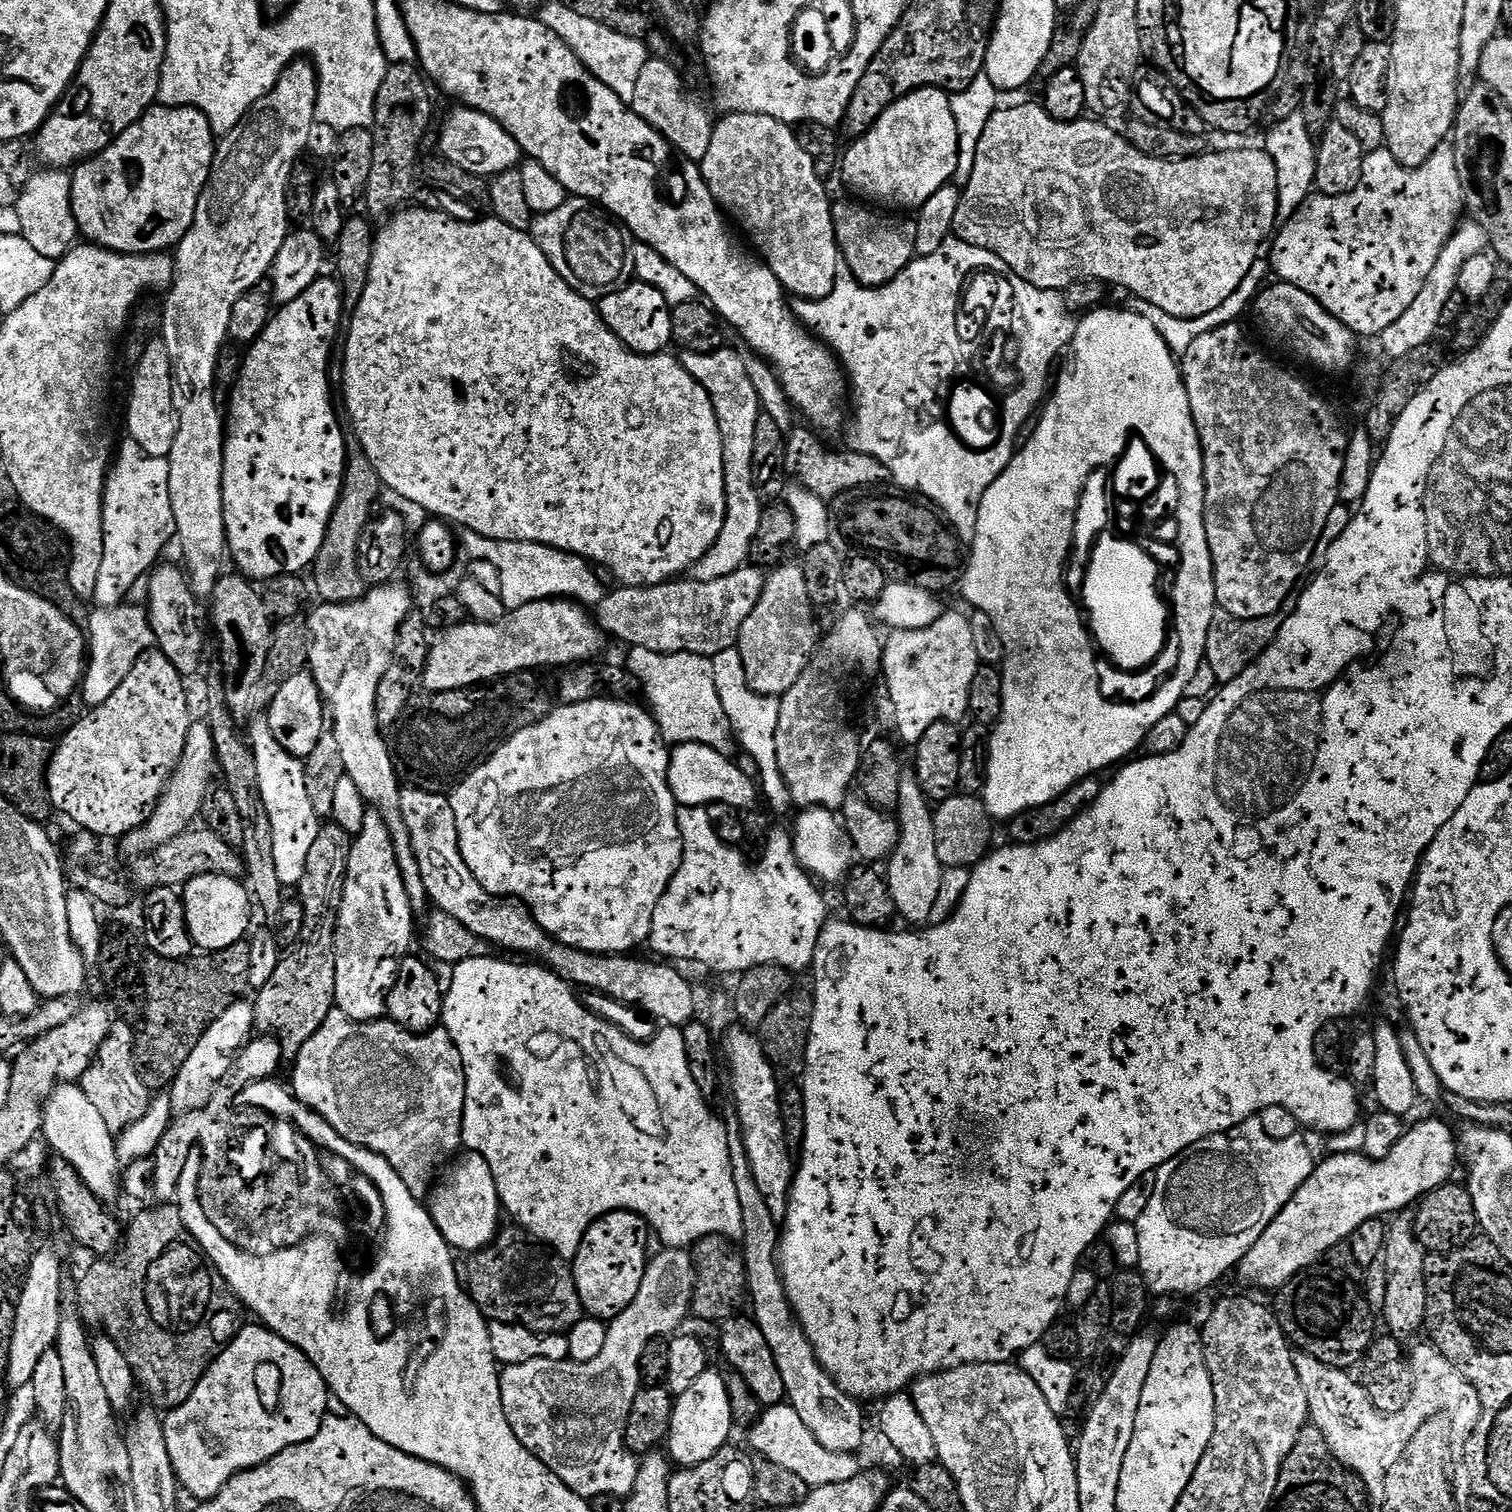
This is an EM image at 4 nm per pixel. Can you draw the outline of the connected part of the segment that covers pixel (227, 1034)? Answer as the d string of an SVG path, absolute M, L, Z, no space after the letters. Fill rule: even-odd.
M237 1002L229 1006L208 1027L206 1034L198 1042L198 1046L194 1046L190 1058L186 1058L170 1092L173 1113L201 1111L205 1107L203 1104L213 1099L220 1080L226 1078L226 1074L232 1068L233 1060L244 1049L244 1045L248 1043L256 1028L256 1009L251 1003L244 1003Z

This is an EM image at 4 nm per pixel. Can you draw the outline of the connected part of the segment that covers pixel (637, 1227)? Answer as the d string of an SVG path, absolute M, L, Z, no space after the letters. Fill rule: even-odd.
M611 1212L595 1220L590 1230L586 1230L582 1238L582 1246L578 1246L578 1254L570 1262L570 1267L574 1282L578 1286L578 1298L589 1317L611 1322L627 1310L630 1302L634 1302L650 1259L648 1236L650 1240L648 1223L633 1212Z

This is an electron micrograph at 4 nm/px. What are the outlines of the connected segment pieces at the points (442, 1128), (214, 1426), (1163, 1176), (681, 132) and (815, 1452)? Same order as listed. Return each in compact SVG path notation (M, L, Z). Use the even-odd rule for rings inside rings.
M334 1010L318 1026L318 1030L302 1046L302 1050L296 1057L292 1068L292 1084L290 1091L292 1095L311 1108L319 1119L329 1124L336 1131L337 1137L346 1142L354 1142L354 1146L362 1146L390 1162L394 1170L398 1170L398 1178L406 1182L406 1190L414 1194L418 1201L427 1201L428 1194L432 1190L432 1185L436 1183L442 1169L461 1151L464 1138L464 1107L466 1106L466 1070L462 1066L462 1054L458 1054L458 1046L450 1038L450 1034L443 1026L437 1026L430 1032L407 1032L402 1026L398 1026L391 1018L381 1018L378 1020L351 1020L345 1012Z
M245 1323L234 1339L225 1346L223 1354L216 1357L216 1360L206 1370L206 1374L198 1382L198 1386L194 1386L194 1394L190 1394L190 1398L186 1398L186 1402L182 1402L182 1406L171 1409L163 1417L166 1450L170 1450L170 1462L176 1471L179 1487L183 1491L185 1488L196 1499L196 1502L213 1500L222 1490L222 1486L229 1484L240 1472L249 1472L252 1468L258 1467L259 1464L264 1464L270 1458L282 1454L282 1450L286 1450L290 1446L298 1446L302 1442L314 1438L314 1434L318 1434L318 1430L324 1425L326 1413L329 1411L329 1409L327 1410L328 1400L330 1401L328 1383L324 1381L320 1371L312 1365L308 1355L295 1348L290 1342L286 1342L286 1338L282 1338L278 1333L265 1328L263 1324L251 1323Z
M1259 1118L1242 1122L1236 1128L1240 1131L1236 1142L1236 1150L1240 1154L1250 1154L1250 1164L1172 1164L1163 1161L1156 1169L1156 1185L1154 1198L1150 1198L1150 1206L1146 1206L1146 1214L1138 1218L1135 1225L1115 1221L1106 1230L1106 1241L1119 1269L1135 1269L1144 1277L1144 1284L1149 1293L1156 1298L1181 1298L1192 1296L1195 1292L1204 1292L1211 1284L1216 1284L1228 1271L1239 1265L1242 1257L1248 1253L1250 1246L1262 1238L1266 1226L1274 1222L1274 1218L1294 1198L1294 1194L1310 1178L1314 1167L1312 1152L1297 1134L1285 1141L1268 1138Z
M645 59L640 66L630 107L634 114L638 114L638 118L642 118L642 122L667 138L683 159L699 162L706 158L706 150L710 150L714 116L684 89L684 80L676 73L674 65L664 60Z
M787 1403L775 1404L772 1408L764 1408L759 1422L751 1428L753 1453L765 1456L770 1462L778 1462L778 1466L798 1474L802 1482L810 1486L829 1484L830 1482L846 1482L850 1478L861 1475L862 1467L851 1452L831 1452L806 1430L806 1422L798 1418L798 1414Z

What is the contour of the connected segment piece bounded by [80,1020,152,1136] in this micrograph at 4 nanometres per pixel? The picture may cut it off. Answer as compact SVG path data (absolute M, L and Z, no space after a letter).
M126 1020L113 1021L111 1032L99 1048L91 1066L86 1070L80 1081L81 1088L88 1099L105 1119L110 1132L119 1136L134 1123L143 1118L149 1110L152 1099L152 1090L142 1082L137 1072L133 1058L135 1048L135 1029Z

